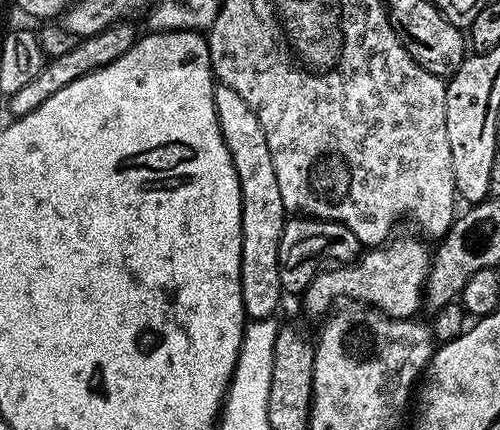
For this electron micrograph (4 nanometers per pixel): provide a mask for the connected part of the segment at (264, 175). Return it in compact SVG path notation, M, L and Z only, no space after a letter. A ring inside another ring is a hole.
M223 85L216 87L214 93L214 109L218 113L218 125L222 129L222 141L230 153L230 161L234 161L234 173L238 173L238 185L242 197L242 305L244 314L249 320L270 319L277 313L282 292L278 277L278 241L282 237L282 229L286 212L282 205L282 193L278 190L278 176L274 174L274 161L270 158L270 149L266 145L266 133L262 133L262 125L258 117L254 117L254 109L234 93L234 89Z

